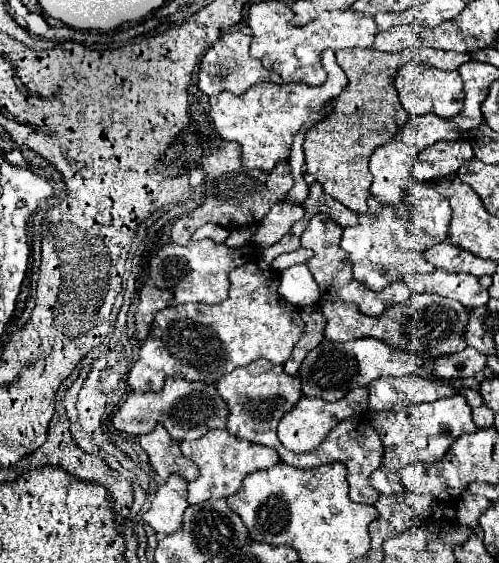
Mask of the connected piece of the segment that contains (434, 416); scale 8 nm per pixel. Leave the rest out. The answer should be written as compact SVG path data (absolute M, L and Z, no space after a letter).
M452 394L450 398L442 398L428 404L414 404L402 412L374 412L378 436L384 444L384 458L380 470L372 472L370 484L380 494L396 494L402 492L402 484L398 472L414 462L436 462L444 456L444 452L452 446L452 442L462 434L476 432L476 424L472 422L472 408L466 398L460 394Z

